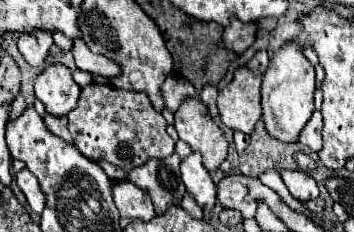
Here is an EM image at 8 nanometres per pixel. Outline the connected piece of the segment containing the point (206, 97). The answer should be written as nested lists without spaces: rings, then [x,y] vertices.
[[[206,86],[204,90],[202,90],[202,94],[200,94],[200,100],[208,106],[208,110],[210,110],[210,116],[216,120],[218,118],[218,106],[216,106],[216,96],[218,96],[218,90],[216,90],[216,86]]]

